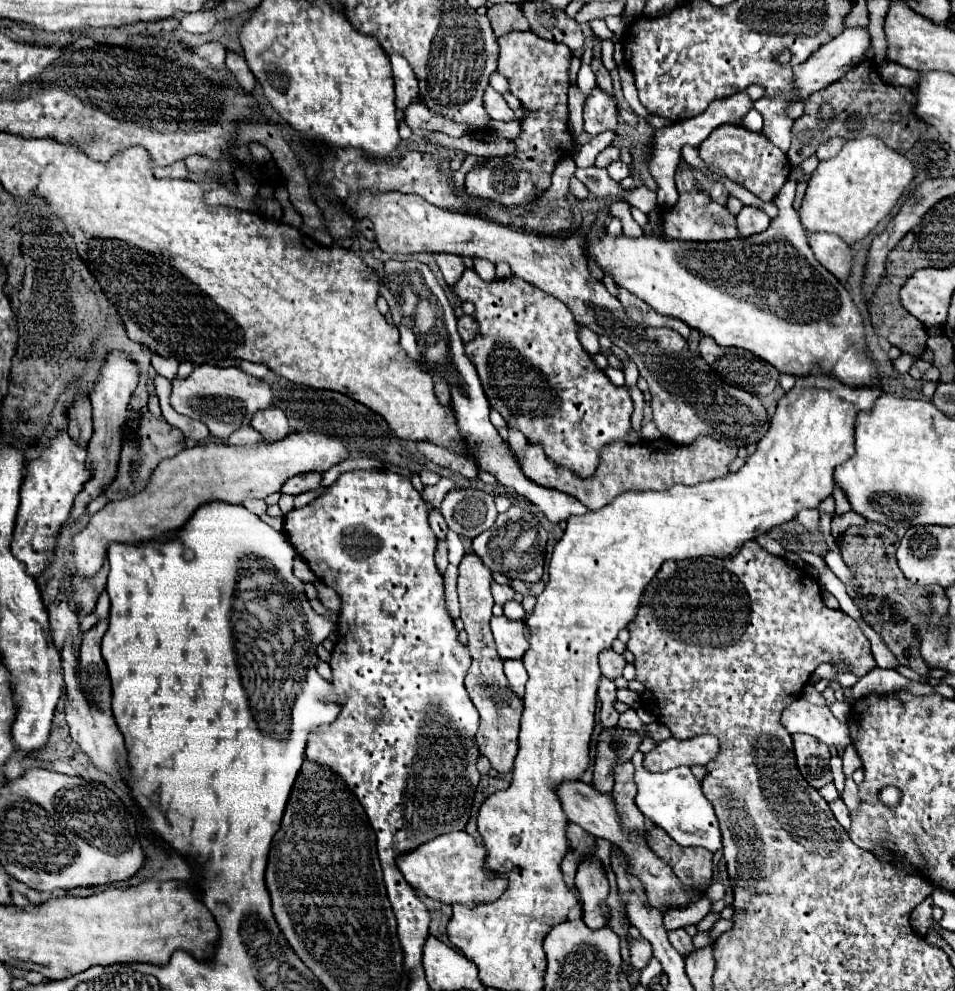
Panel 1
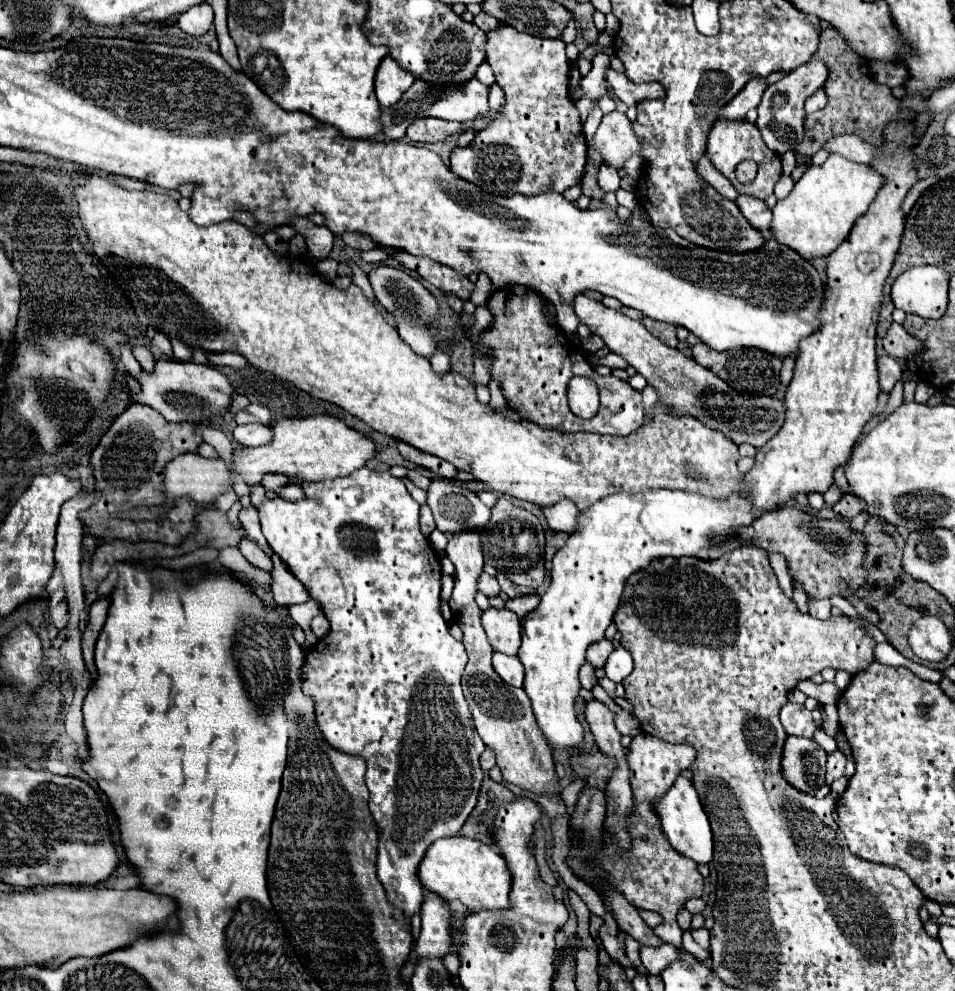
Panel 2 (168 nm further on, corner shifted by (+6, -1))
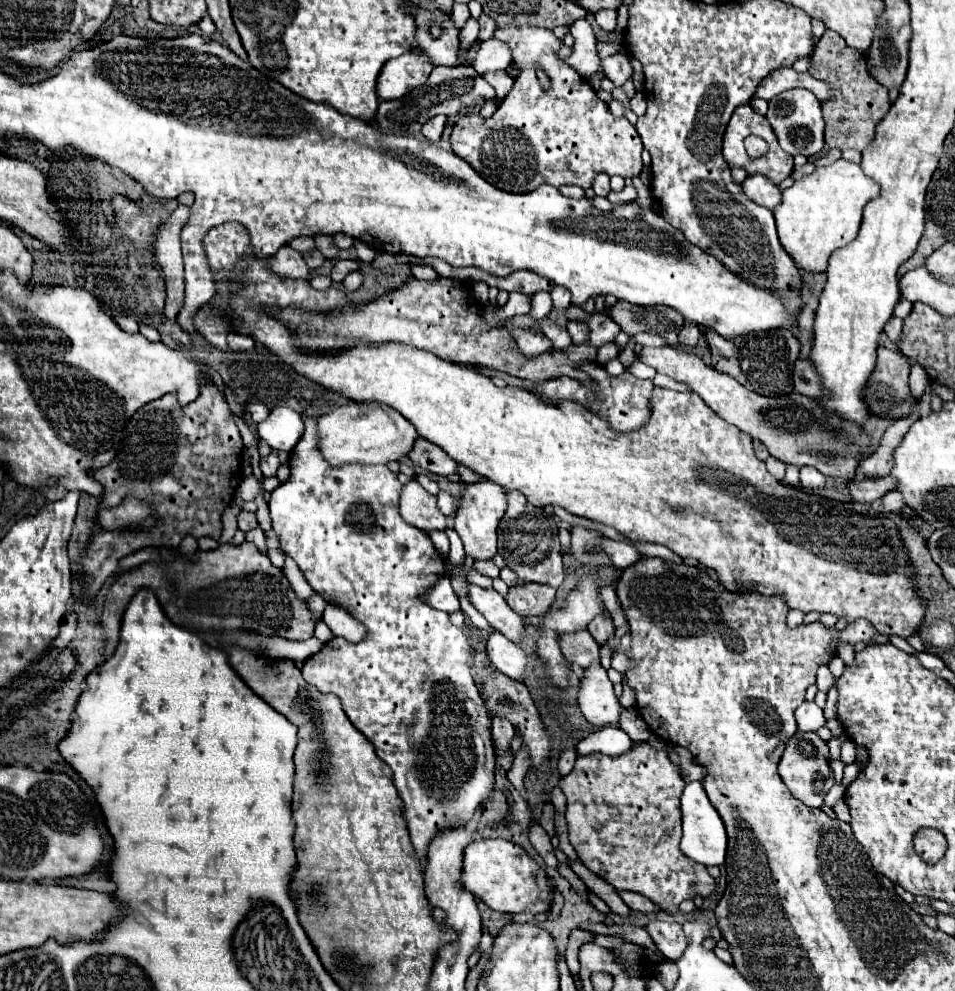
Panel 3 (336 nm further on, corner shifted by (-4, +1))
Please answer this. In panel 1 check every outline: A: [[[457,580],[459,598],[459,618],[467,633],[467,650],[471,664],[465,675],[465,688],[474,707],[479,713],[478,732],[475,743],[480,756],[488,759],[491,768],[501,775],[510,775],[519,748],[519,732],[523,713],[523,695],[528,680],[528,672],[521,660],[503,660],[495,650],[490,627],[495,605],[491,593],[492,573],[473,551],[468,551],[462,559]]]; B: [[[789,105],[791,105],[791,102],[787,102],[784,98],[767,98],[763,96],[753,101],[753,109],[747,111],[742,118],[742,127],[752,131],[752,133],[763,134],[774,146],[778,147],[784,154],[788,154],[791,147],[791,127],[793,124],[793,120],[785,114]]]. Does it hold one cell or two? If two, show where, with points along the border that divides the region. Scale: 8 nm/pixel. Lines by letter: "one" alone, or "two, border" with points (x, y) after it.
A: two, border (503, 660), (502, 669), (506, 682), (522, 698)
B: two, border (753, 109), (755, 108), (761, 114), (762, 133)

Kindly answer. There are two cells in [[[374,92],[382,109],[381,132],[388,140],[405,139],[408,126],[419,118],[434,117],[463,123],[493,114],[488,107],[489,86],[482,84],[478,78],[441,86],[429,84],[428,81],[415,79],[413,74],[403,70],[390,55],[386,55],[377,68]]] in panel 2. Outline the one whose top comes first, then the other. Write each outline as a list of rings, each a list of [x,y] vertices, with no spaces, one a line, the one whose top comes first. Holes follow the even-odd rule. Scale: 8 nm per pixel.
[[[386,55],[377,68],[374,80],[374,92],[381,109],[396,104],[414,81],[413,74],[403,70],[393,56]]]
[[[478,78],[463,83],[449,85],[429,84],[428,81],[415,79],[412,86],[404,92],[402,98],[381,112],[381,132],[388,140],[405,139],[407,128],[419,118],[440,118],[453,122],[463,123],[477,118],[492,116],[488,101],[489,86],[482,84]]]

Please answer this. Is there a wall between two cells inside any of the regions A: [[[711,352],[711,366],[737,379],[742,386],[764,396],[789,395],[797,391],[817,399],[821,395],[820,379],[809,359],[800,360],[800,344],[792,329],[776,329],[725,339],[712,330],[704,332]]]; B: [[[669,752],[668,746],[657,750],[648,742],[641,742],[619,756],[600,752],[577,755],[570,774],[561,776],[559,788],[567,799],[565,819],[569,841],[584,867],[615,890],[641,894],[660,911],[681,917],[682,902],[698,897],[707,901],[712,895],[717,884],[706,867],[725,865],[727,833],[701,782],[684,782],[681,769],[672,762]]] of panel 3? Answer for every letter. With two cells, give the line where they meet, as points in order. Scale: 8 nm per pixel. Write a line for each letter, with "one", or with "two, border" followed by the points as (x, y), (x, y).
A: two, border (798, 358), (790, 374), (794, 389)
B: two, border (686, 783), (679, 795), (680, 825), (682, 828), (679, 848), (690, 858), (706, 866)

